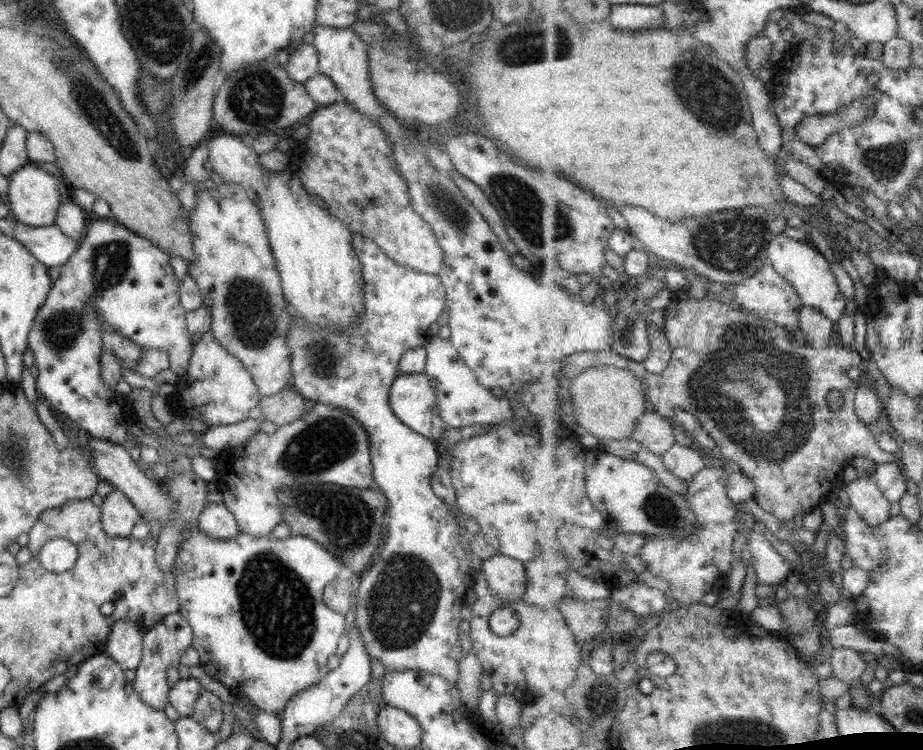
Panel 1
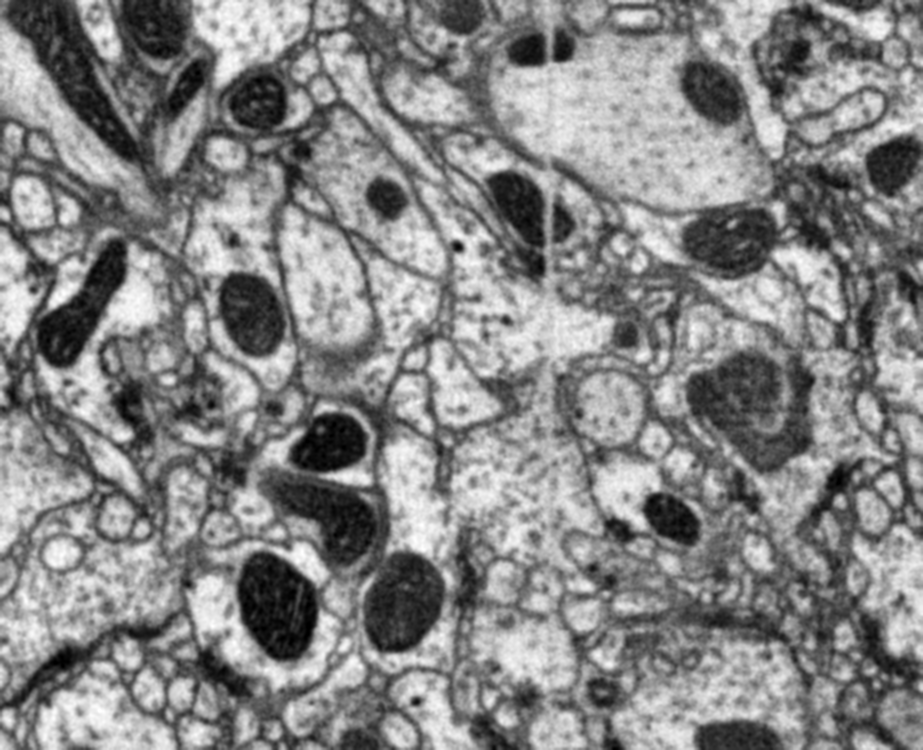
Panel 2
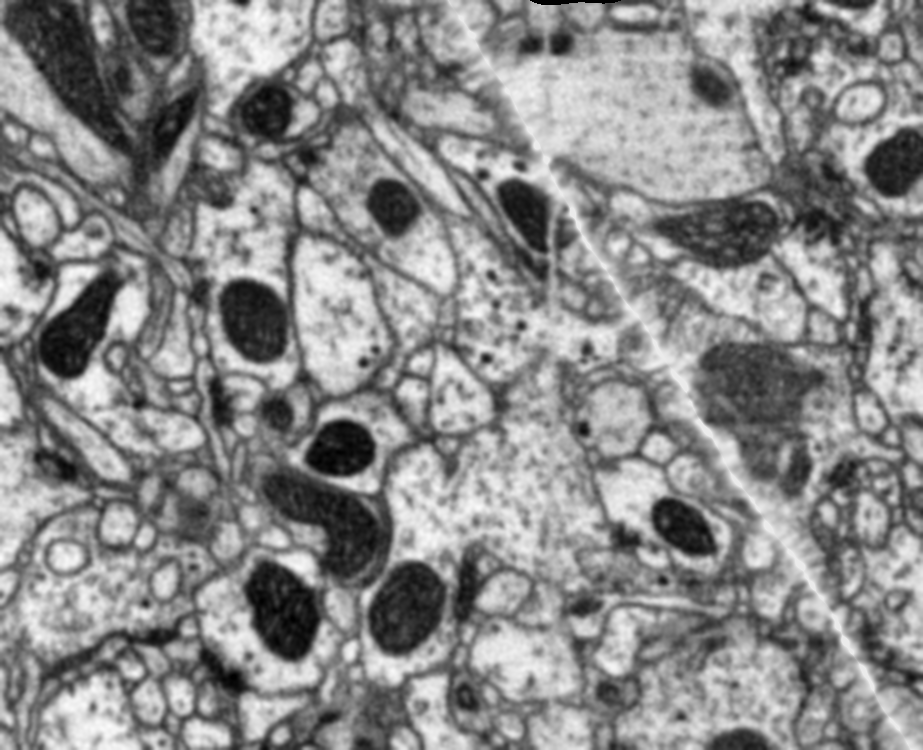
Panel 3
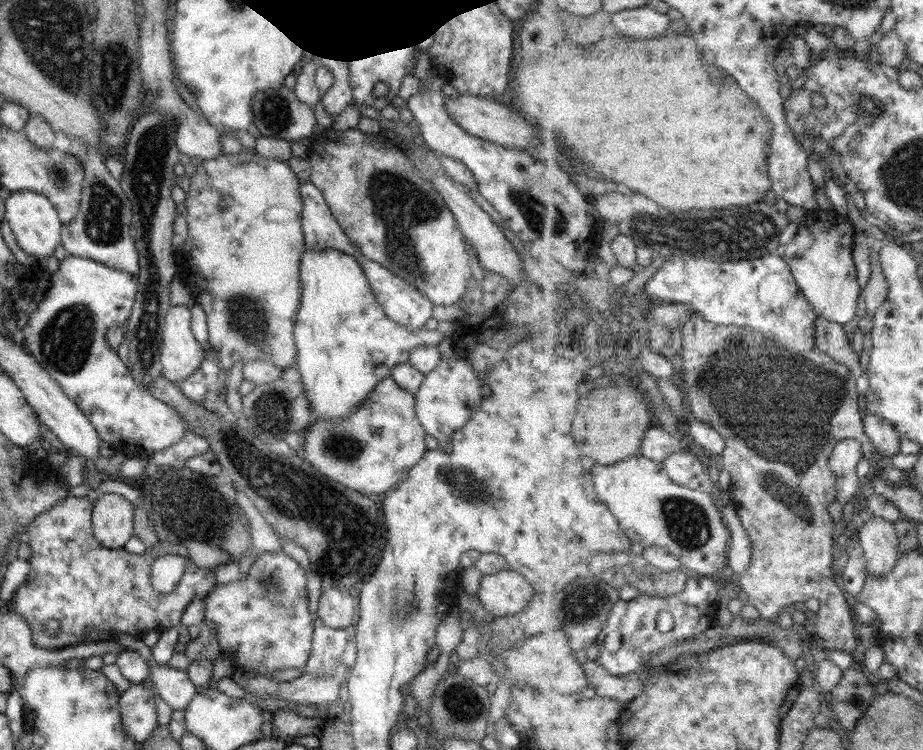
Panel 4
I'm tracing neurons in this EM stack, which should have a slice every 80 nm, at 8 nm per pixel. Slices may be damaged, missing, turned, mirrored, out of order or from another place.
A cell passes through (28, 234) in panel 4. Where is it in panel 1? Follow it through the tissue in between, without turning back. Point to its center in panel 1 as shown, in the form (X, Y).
(33, 196)

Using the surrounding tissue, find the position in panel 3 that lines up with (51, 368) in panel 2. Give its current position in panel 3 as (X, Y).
(54, 373)

